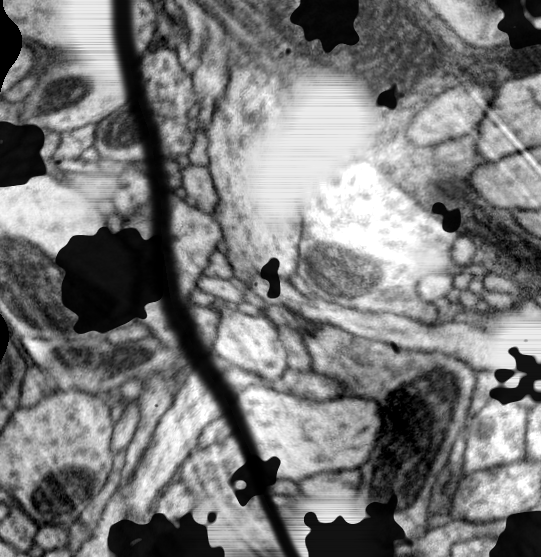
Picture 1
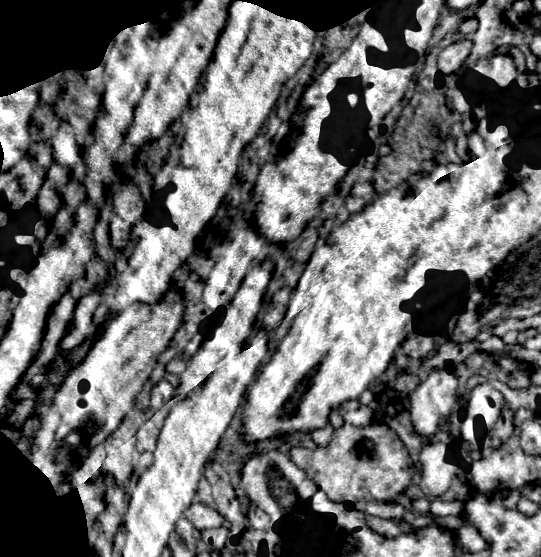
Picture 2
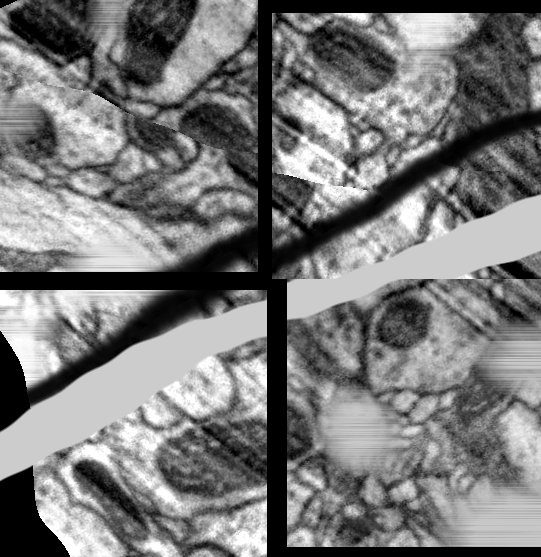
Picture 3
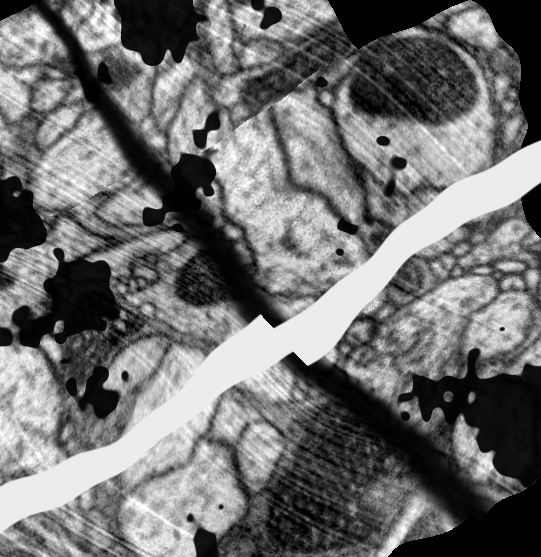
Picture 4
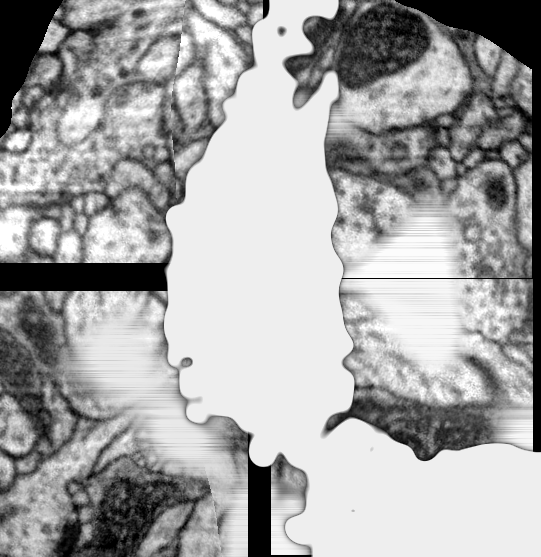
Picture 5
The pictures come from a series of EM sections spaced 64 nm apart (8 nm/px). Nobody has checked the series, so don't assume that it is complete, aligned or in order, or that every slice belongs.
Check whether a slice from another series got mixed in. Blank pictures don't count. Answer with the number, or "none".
2

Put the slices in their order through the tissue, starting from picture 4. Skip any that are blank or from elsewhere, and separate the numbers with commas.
4, 5, 1, 3

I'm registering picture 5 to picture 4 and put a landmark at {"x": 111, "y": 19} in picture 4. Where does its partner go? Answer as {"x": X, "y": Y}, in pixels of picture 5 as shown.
{"x": 87, "y": 100}

